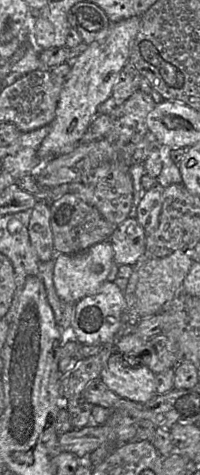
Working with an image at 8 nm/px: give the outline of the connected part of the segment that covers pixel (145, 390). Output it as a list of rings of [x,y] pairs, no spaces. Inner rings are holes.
[[[117,352],[110,356],[99,378],[119,396],[135,402],[147,402],[158,394],[156,374],[143,364],[126,365]]]

